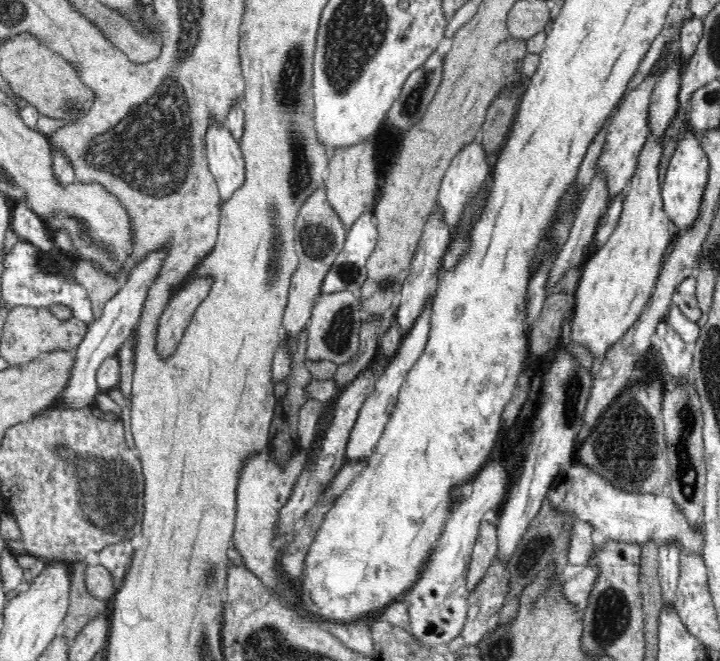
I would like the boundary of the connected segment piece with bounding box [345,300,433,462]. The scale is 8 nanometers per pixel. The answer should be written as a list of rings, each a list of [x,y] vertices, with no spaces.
[[[430,300],[423,314],[416,318],[412,330],[406,336],[401,336],[398,352],[391,356],[383,374],[376,379],[373,391],[368,395],[364,404],[362,404],[354,428],[349,432],[349,440],[345,449],[345,462],[358,462],[360,458],[367,459],[378,445],[390,415],[394,410],[399,390],[402,388],[402,384],[404,384],[404,379],[408,371],[414,366],[414,363],[420,358],[423,349],[426,348],[432,307],[433,300]]]

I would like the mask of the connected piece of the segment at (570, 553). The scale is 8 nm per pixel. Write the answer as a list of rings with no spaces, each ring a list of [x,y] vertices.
[[[576,520],[570,524],[567,531],[567,552],[568,562],[575,565],[592,564],[590,558],[599,543],[599,534],[590,523]]]

